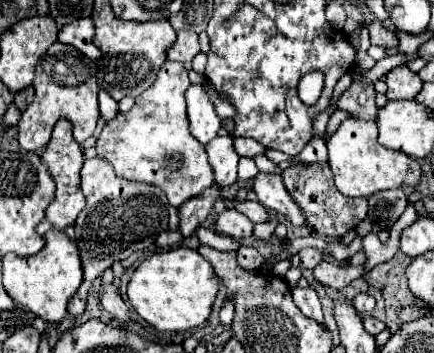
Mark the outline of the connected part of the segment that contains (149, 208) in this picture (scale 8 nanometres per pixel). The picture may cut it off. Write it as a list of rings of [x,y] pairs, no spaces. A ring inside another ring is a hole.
[[[85,159],[81,169],[81,189],[87,205],[75,221],[75,243],[83,265],[83,283],[75,297],[69,299],[67,311],[79,317],[87,305],[87,291],[95,277],[101,277],[113,263],[127,259],[135,251],[143,251],[155,243],[157,235],[169,225],[169,201],[165,193],[153,185],[133,183],[117,177],[113,167],[101,159]]]

